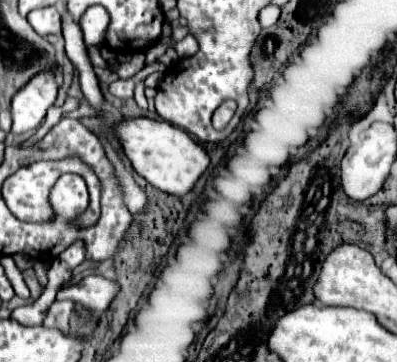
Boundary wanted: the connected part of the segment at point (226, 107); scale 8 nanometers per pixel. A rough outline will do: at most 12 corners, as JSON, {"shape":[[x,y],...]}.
{"shape":[[225,101],[213,115],[213,127],[223,129],[235,113],[235,103]]}

